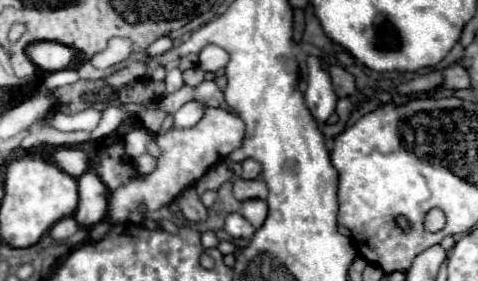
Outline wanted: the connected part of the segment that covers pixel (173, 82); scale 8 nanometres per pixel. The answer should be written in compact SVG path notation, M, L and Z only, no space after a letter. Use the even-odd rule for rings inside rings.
M172 68L172 70L166 74L164 82L166 82L166 92L168 92L168 94L180 90L180 88L184 86L184 82L182 82L182 72L180 72L178 68Z

